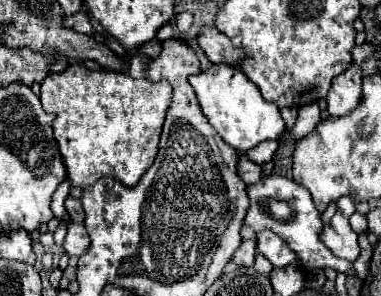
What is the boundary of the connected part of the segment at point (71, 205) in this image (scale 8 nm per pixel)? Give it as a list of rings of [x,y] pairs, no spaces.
[[[68,195],[67,199],[65,200],[65,208],[72,221],[79,223],[84,222],[85,213],[79,199]]]

